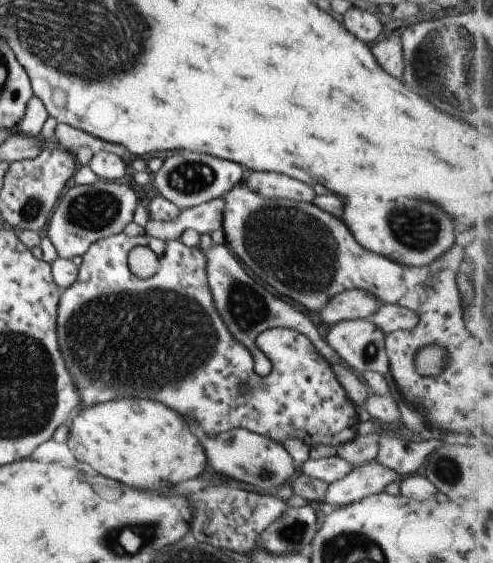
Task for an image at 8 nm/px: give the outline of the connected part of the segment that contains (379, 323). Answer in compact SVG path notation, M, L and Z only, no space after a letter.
M382 304L369 318L384 334L396 330L411 330L417 322L417 313L394 304Z

